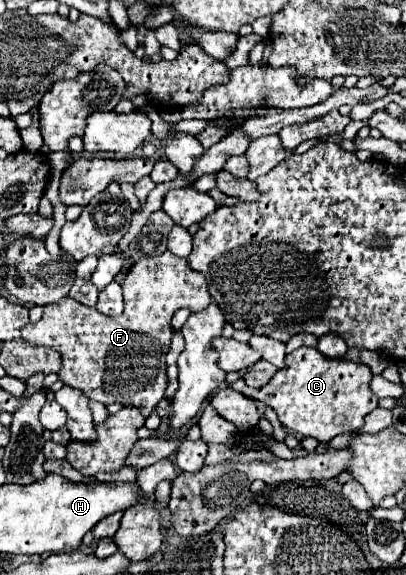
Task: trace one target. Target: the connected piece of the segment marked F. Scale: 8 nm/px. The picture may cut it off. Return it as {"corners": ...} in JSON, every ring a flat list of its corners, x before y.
{"corners":[[165,251,160,257,140,259,127,272,122,284,124,310,118,317,102,315,96,307,86,307,72,297,62,297,56,303,44,307,44,315,38,323,28,323,22,329,22,339,32,345,46,345,60,353,62,367,58,371,58,379,82,391,88,399,100,401,104,405,120,403,124,407,138,407,138,409,154,409,160,399,164,399,164,391,168,385,166,379,166,353,170,349,172,327,170,319,180,307,188,307,190,311,206,309,212,299,208,293,206,277,194,269,190,269,186,259]]}

